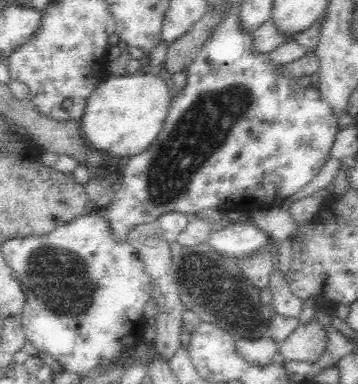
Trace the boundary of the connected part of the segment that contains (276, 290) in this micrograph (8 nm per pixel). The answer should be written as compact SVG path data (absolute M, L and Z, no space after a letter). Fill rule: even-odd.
M277 267L271 272L268 287L272 295L272 309L279 315L297 319L303 308L303 300L291 295L286 277Z

